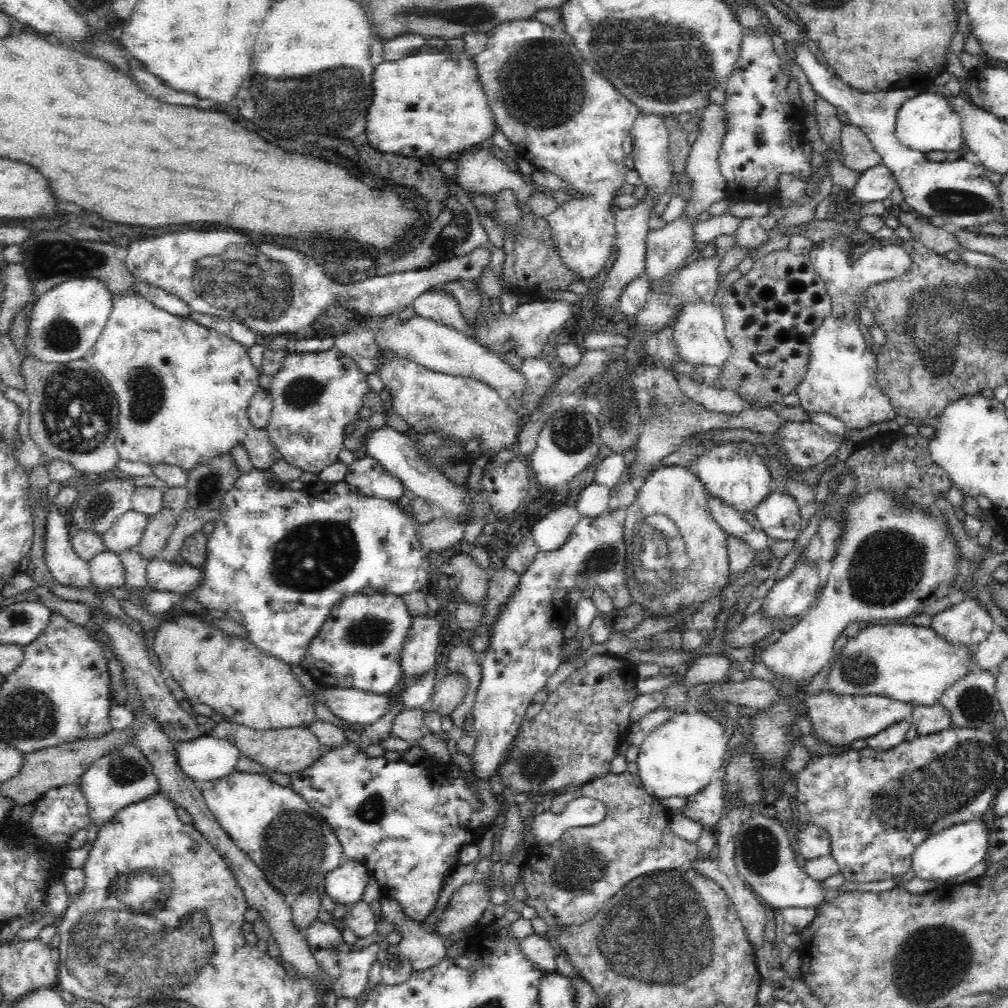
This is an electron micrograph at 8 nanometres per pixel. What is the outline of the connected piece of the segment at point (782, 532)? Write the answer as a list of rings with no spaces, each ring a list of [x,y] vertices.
[[[781,490],[772,492],[755,508],[759,528],[770,541],[796,541],[802,533],[802,518],[796,498]]]

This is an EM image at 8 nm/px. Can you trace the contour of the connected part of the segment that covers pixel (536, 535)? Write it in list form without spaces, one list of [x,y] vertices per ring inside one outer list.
[[[558,506],[535,520],[530,530],[532,540],[542,552],[552,552],[566,543],[580,517],[575,506]]]

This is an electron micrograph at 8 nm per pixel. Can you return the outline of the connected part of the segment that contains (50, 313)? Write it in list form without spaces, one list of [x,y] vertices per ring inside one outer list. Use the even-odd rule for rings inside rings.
[[[72,278],[54,286],[32,306],[25,346],[42,362],[70,362],[84,358],[112,314],[114,296],[96,278]]]

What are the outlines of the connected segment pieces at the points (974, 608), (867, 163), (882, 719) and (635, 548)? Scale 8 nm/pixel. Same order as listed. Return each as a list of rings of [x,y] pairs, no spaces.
[[[971,598],[935,614],[930,627],[940,638],[974,648],[996,630],[987,608]]]
[[[849,123],[842,127],[837,154],[842,165],[858,174],[883,164],[882,157],[876,152],[867,134],[859,126]]]
[[[821,690],[818,693],[807,694],[803,705],[806,717],[812,724],[812,736],[820,743],[830,747],[850,745],[855,740],[868,739],[886,730],[895,722],[902,722],[912,714],[913,707],[902,701],[878,695],[835,694]]]
[[[660,464],[646,476],[635,494],[635,499],[626,510],[623,527],[631,602],[642,605],[650,617],[672,614],[682,606],[705,602],[712,596],[720,594],[726,586],[729,570],[728,536],[710,515],[707,502],[708,494],[705,486],[699,481],[691,466]]]

